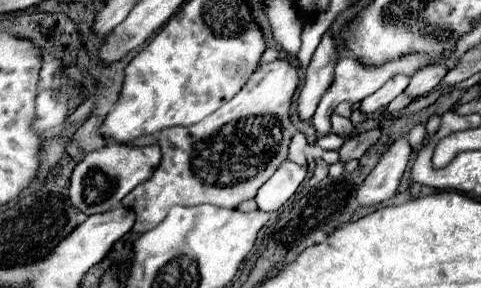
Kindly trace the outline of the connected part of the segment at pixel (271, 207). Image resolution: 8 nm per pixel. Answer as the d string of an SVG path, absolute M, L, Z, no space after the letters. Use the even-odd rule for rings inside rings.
M286 160L276 174L258 190L256 204L262 212L276 212L300 186L306 176L306 168Z

